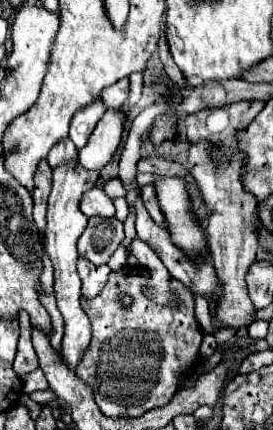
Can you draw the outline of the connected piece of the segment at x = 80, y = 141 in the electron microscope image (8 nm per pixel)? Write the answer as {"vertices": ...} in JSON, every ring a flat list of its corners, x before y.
{"vertices":[[95,97,89,105,81,107,75,115,73,115,73,121,71,121,71,131,69,131,69,137,71,141,75,143,77,149,83,149,87,145,87,139,89,135,93,133,97,121,101,119,101,113,105,113,105,103,101,97]]}

